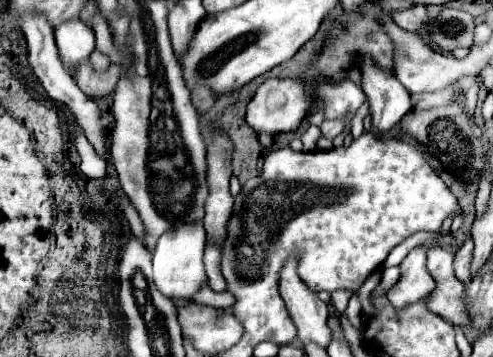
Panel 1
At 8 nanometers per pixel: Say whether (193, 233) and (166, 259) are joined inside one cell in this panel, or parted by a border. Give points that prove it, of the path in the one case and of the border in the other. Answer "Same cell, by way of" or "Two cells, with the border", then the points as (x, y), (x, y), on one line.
Same cell, by way of (179, 247)

